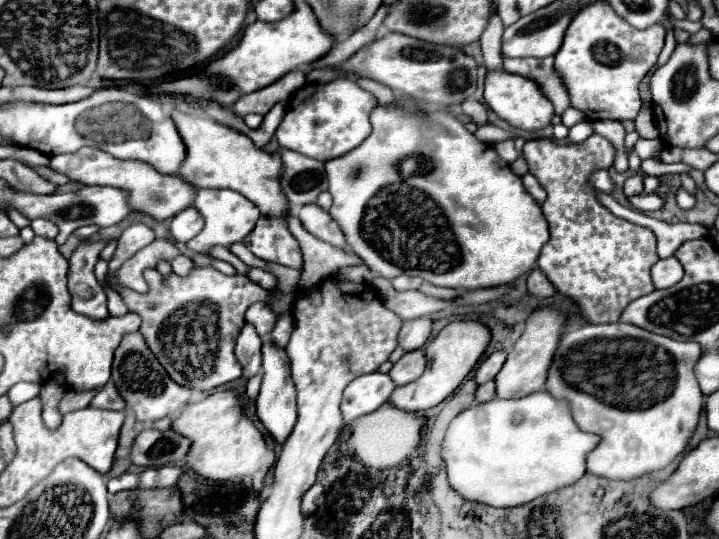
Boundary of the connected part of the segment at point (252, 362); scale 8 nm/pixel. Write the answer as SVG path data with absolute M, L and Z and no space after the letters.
M245 322L243 328L239 330L235 356L243 364L243 376L247 380L259 372L259 368L261 368L261 338L255 332L253 324L249 324L249 322Z

